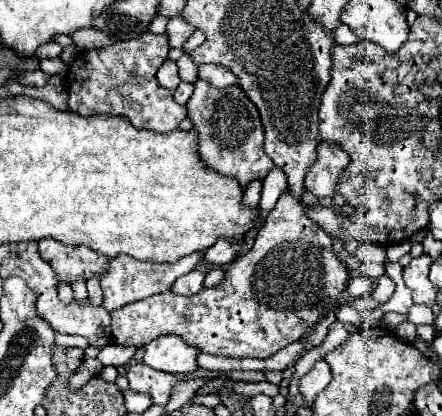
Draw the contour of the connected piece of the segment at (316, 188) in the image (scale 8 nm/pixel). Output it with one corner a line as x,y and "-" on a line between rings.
320,141
316,153
316,163
312,163
312,169
308,169
308,175
304,179
306,189
310,189
318,197
332,197
338,185
338,177
346,169
350,159
336,143

